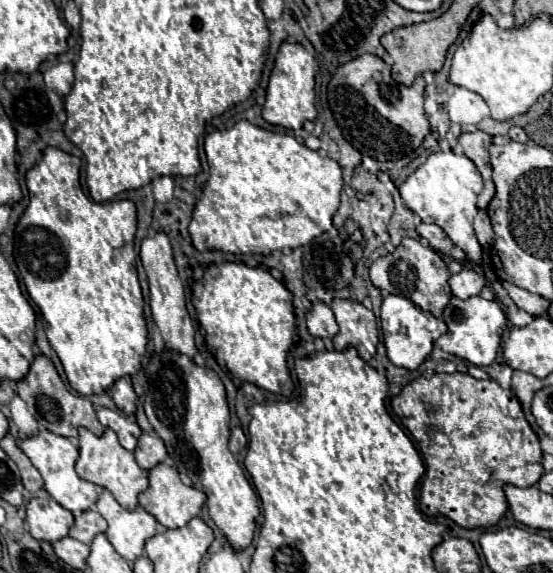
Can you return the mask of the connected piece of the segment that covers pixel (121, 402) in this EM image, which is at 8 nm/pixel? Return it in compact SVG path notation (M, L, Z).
M122 377L120 381L116 381L116 385L112 385L112 395L110 395L116 403L116 407L120 411L124 411L130 419L136 417L136 393L132 389L132 381L130 377Z

